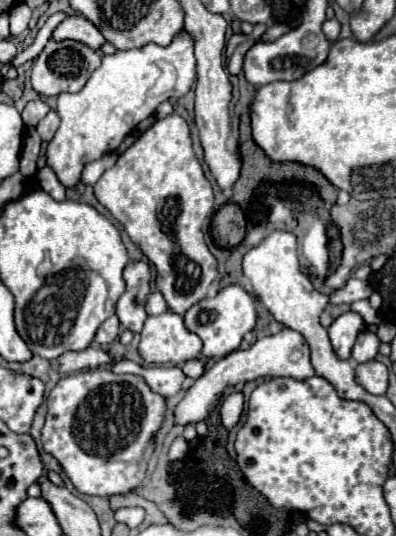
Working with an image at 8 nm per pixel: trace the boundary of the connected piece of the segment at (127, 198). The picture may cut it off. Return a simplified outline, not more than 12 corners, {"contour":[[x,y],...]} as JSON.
{"contour":[[186,119],[156,123],[94,193],[184,315],[218,273],[214,191]]}

